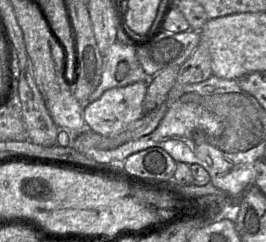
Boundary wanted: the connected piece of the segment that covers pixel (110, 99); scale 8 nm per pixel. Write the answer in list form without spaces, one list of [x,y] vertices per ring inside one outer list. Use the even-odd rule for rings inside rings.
[[[138,81],[108,89],[97,100],[84,103],[86,128],[103,136],[125,131],[131,123],[145,115],[143,101],[147,88],[147,81]]]

